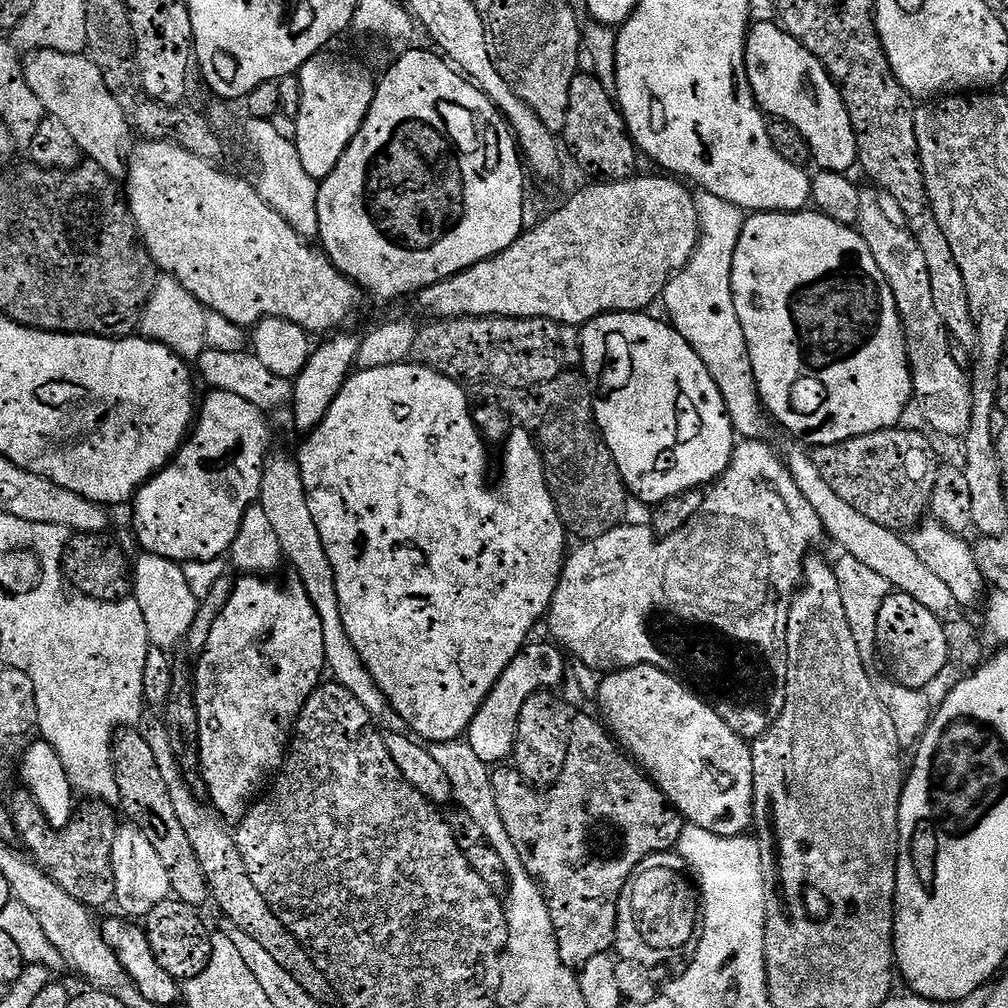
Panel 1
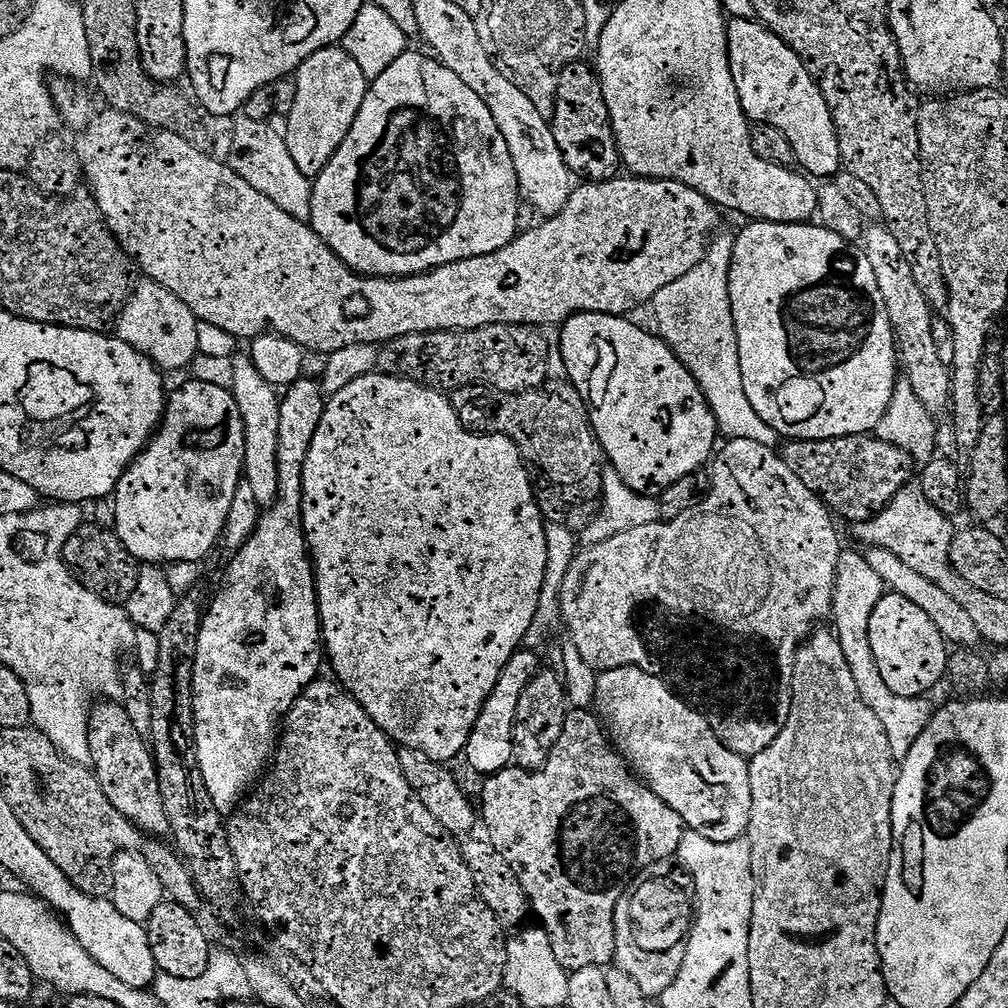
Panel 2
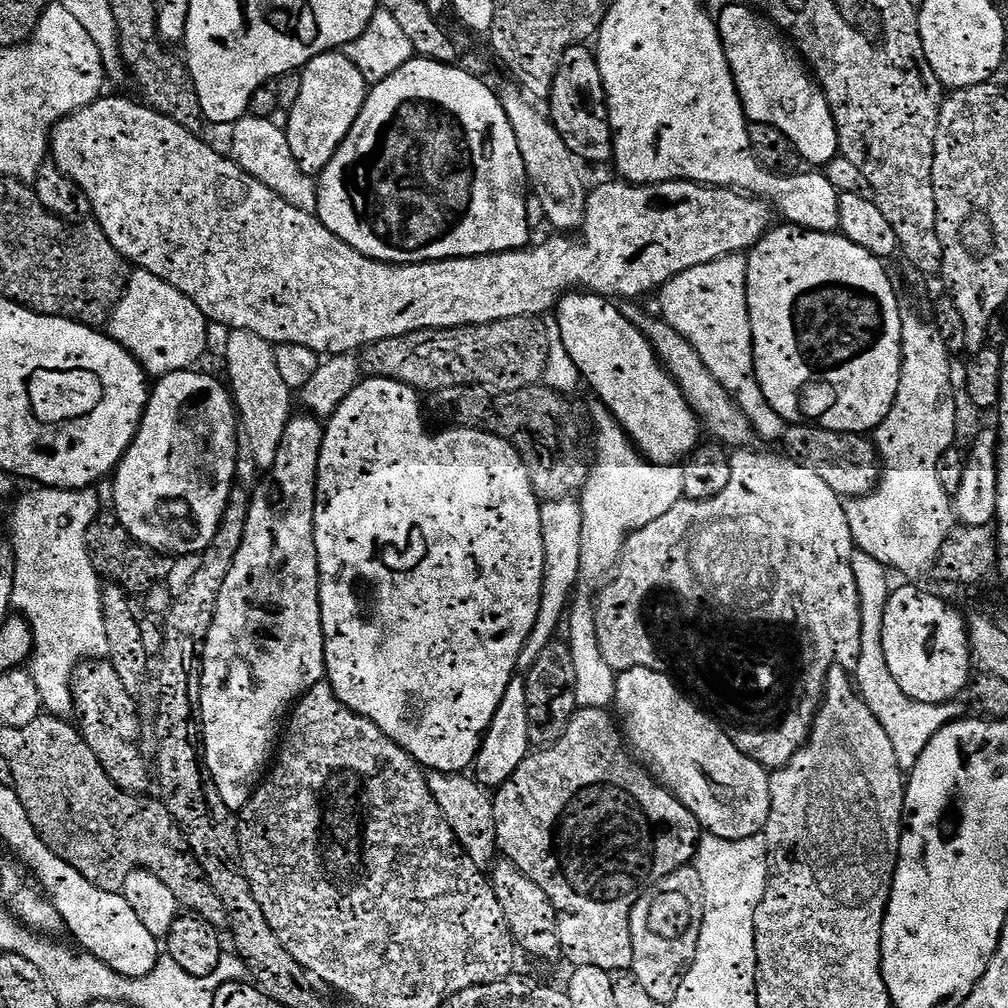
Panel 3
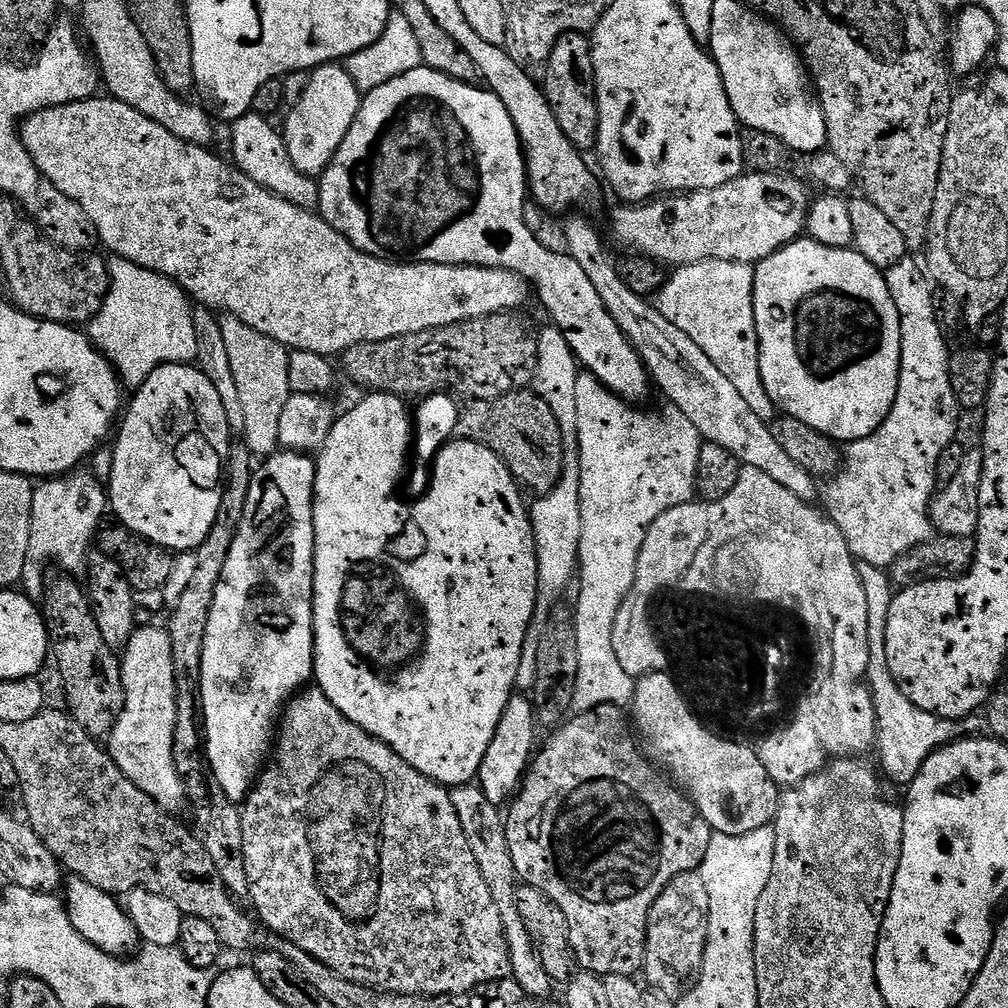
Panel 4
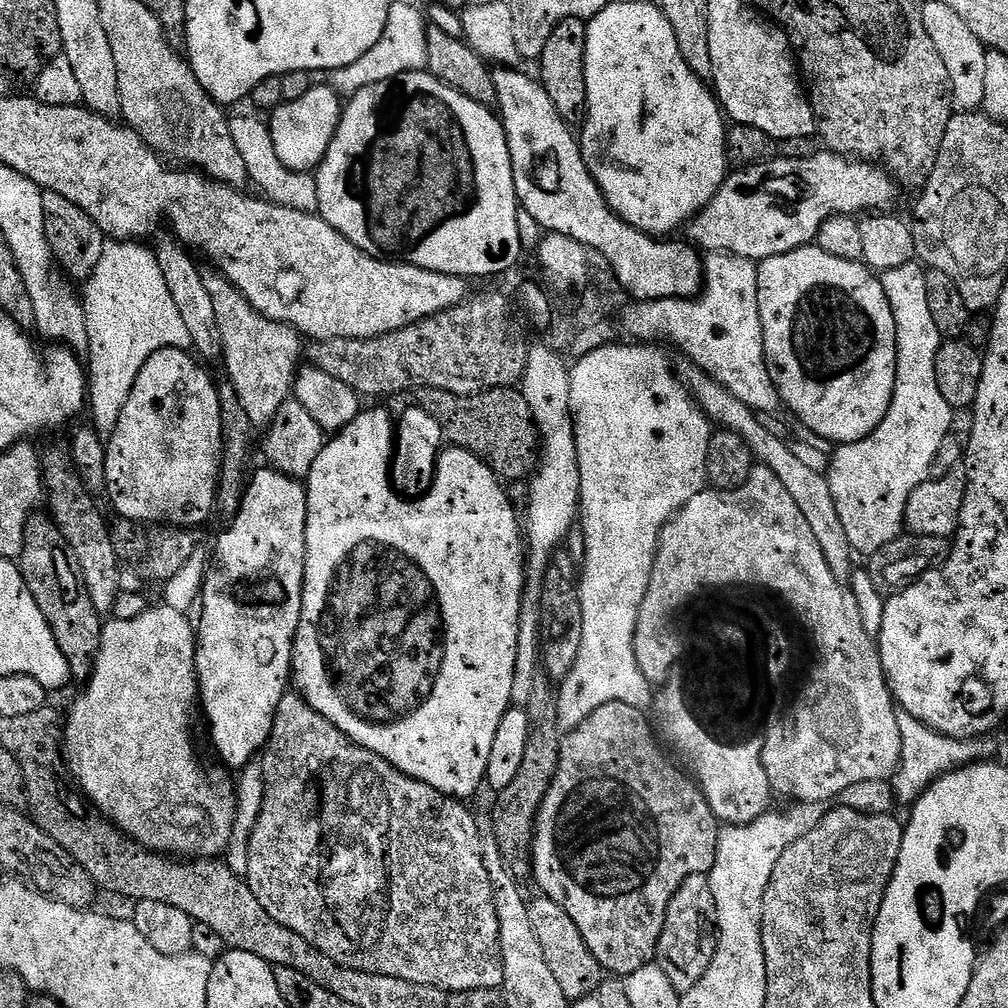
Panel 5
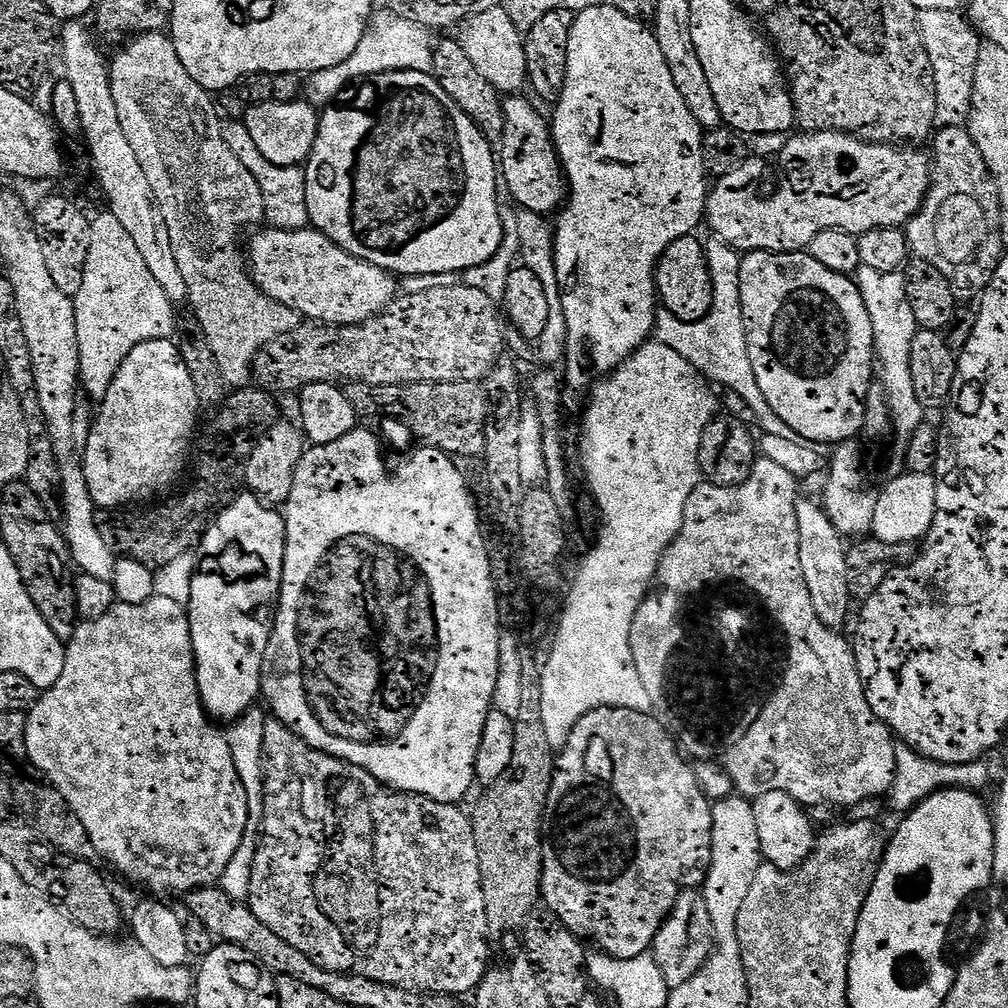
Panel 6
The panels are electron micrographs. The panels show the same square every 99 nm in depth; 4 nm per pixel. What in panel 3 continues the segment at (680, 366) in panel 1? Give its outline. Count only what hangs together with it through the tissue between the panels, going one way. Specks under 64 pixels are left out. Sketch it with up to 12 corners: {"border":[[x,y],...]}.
{"border":[[573,290],[554,327],[649,464],[702,425],[644,333]]}

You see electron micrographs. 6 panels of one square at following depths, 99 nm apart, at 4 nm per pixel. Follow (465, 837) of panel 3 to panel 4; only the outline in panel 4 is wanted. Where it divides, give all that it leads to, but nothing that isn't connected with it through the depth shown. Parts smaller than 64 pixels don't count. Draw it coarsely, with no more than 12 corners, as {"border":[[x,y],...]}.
{"border":[[478,786],[451,793],[502,918],[511,979],[553,995],[553,977],[516,905],[518,877],[501,809]]}

